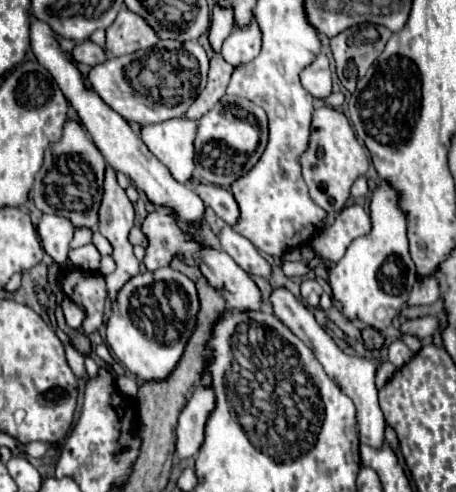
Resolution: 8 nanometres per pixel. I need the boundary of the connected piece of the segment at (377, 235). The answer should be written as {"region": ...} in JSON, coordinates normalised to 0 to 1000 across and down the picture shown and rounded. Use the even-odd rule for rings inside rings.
{"region":[[[833,364],[811,409],[811,445],[816,445],[816,465],[798,482],[785,482],[768,494],[759,506],[759,518],[728,539],[719,555],[719,571],[728,579],[728,604],[746,632],[754,636],[759,648],[789,652],[798,661],[811,661],[820,669],[842,673],[846,665],[860,661],[860,648],[868,636],[890,620],[895,596],[904,579],[912,575],[912,543],[899,522],[899,502],[895,502],[895,441],[873,417],[877,409],[877,388],[860,380],[851,364]],[[846,522],[877,522],[890,547],[890,579],[877,600],[851,600],[829,571],[829,547],[846,530]]]}

